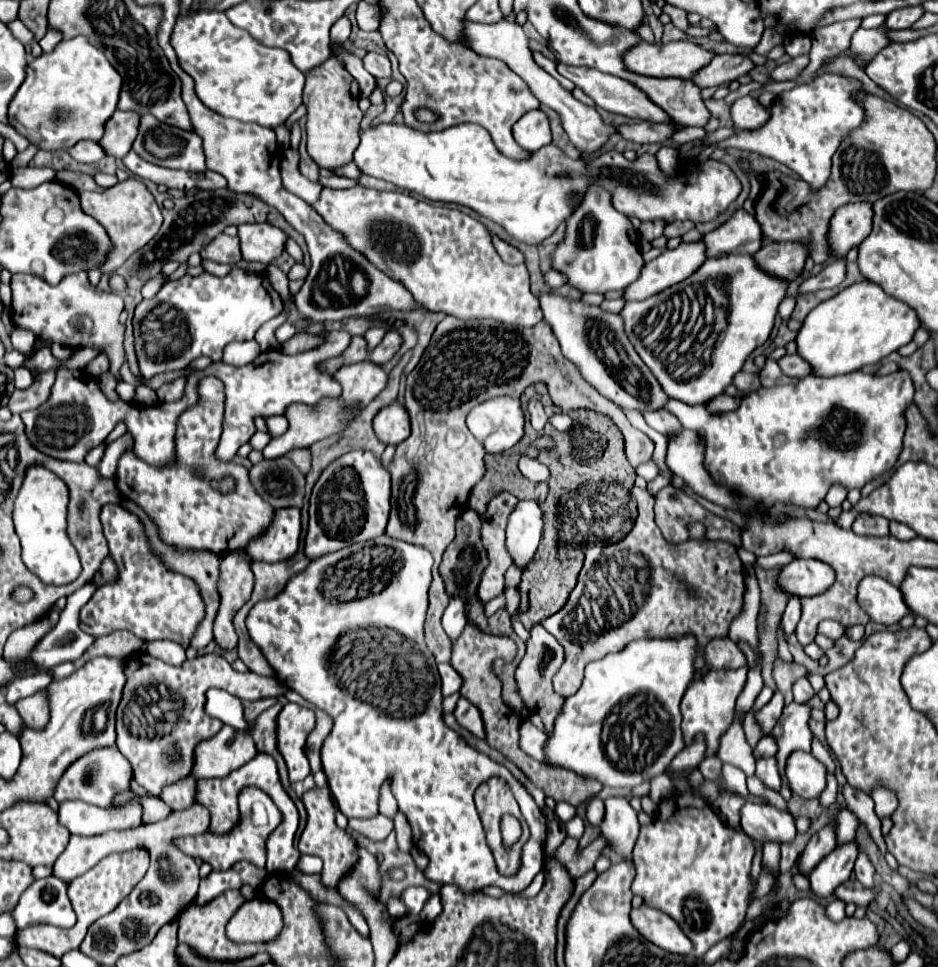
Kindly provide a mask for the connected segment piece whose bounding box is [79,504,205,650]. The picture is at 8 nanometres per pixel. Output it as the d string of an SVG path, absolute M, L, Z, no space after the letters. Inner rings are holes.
M105 504L101 508L101 524L109 542L109 554L119 564L119 578L115 584L95 590L91 600L81 608L81 630L93 636L127 630L137 634L143 642L173 640L187 650L203 622L201 618L205 618L205 602L197 582L165 566L165 562L151 550L143 522L121 504Z

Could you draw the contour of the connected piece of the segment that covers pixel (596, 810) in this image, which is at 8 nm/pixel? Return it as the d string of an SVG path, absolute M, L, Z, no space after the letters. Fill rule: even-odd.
M591 798L589 802L587 802L587 820L593 824L593 826L599 826L601 824L601 818L603 818L603 812L605 812L605 808L603 808L603 800L601 798Z

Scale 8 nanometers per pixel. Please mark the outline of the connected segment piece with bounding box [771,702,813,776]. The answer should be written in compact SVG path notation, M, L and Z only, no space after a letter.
M791 702L783 708L783 714L781 714L777 726L771 732L777 738L777 744L779 744L779 752L777 752L775 758L781 766L781 776L783 776L785 758L793 750L811 752L813 732L811 732L809 720L811 720L811 706L809 704Z

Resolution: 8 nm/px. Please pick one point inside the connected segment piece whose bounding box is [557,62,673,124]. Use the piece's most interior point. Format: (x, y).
(611, 93)

